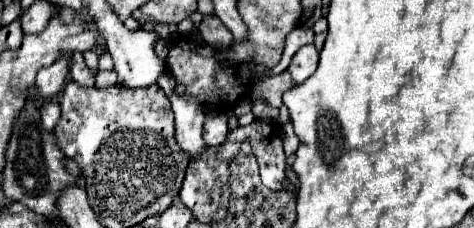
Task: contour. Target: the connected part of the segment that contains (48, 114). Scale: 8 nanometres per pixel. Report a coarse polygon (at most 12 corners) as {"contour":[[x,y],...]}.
{"contour":[[46,102],[42,108],[42,126],[52,130],[60,118],[60,106]]}

